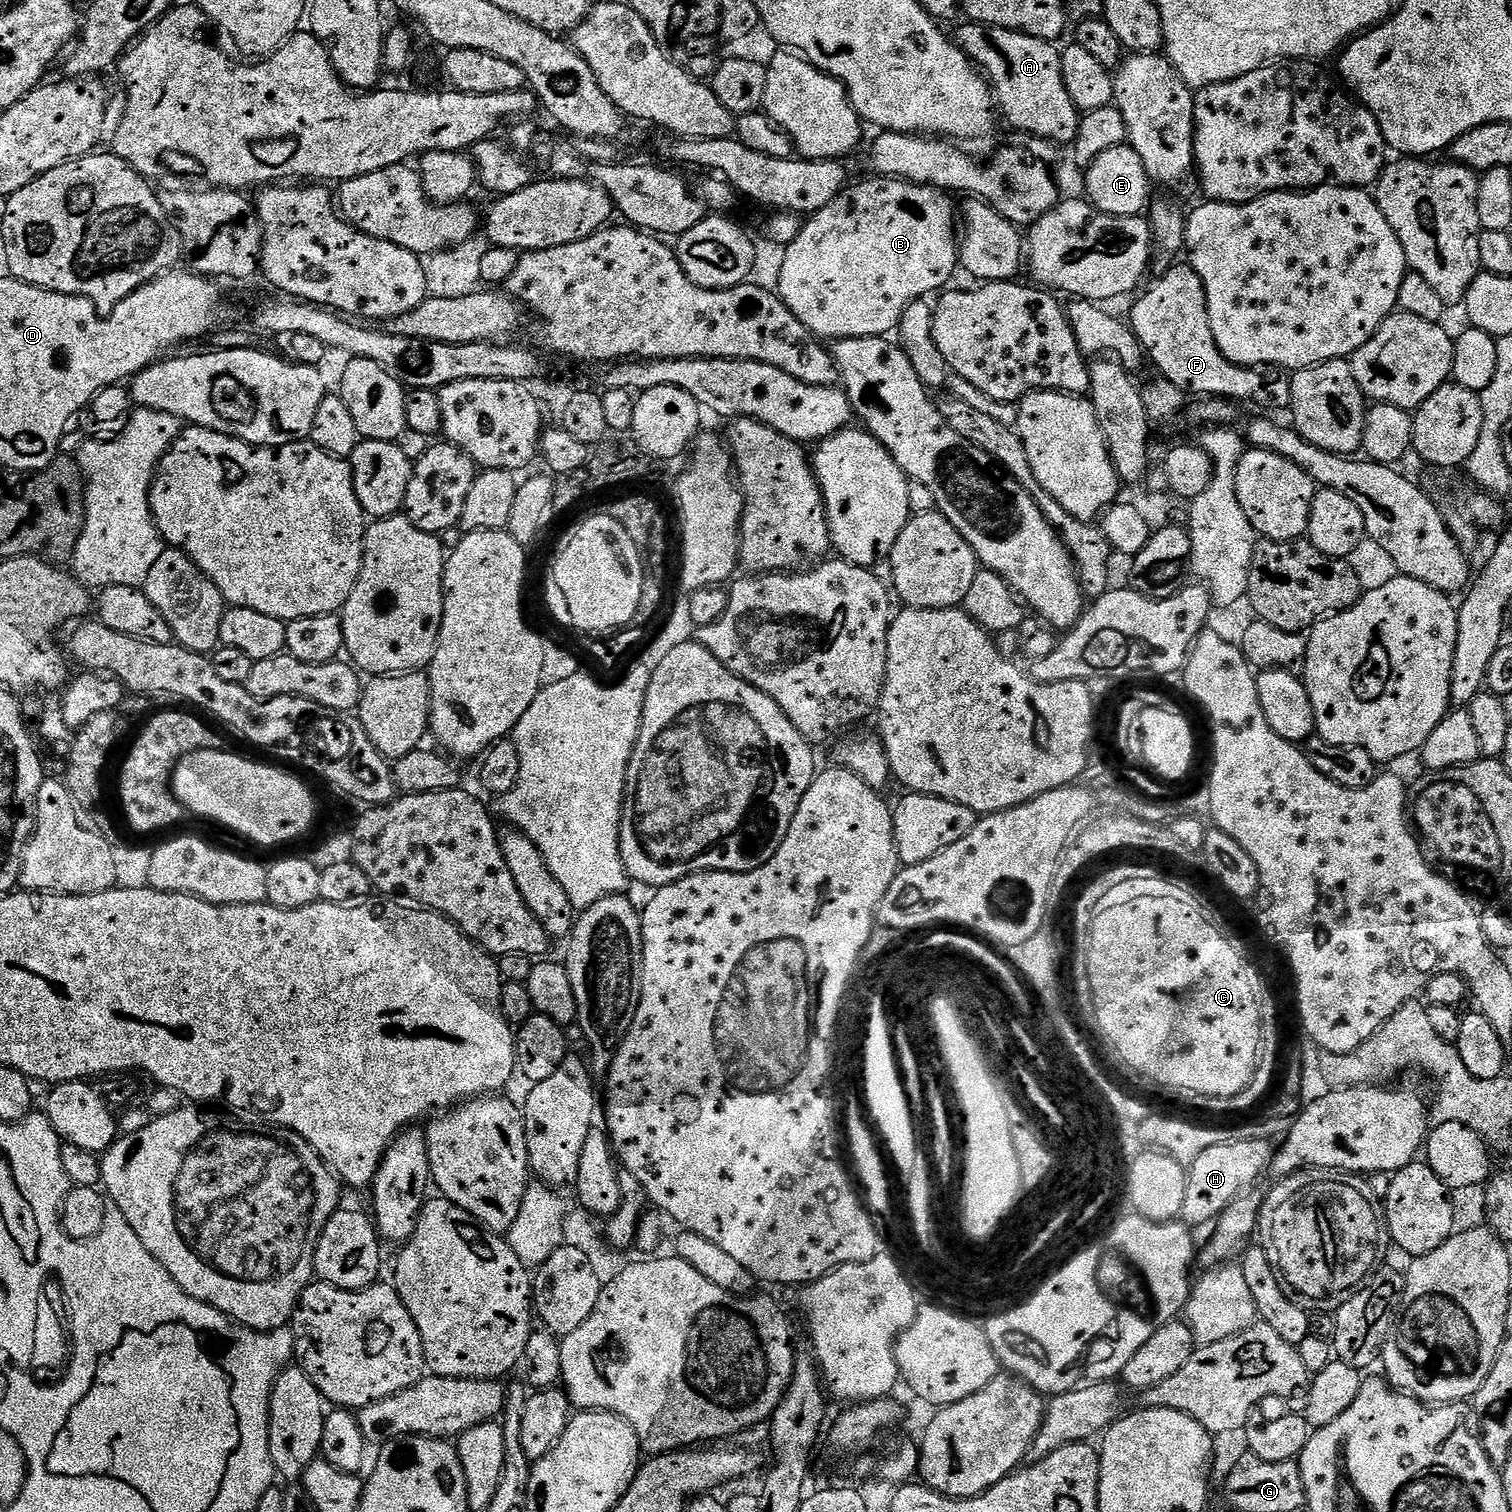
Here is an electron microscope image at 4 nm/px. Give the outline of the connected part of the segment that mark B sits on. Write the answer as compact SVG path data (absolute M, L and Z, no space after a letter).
M895 178L871 179L872 180L864 180L861 182L861 184L855 184L855 182L849 183L847 187L845 187L844 191L839 192L836 197L829 202L829 204L822 206L822 210L811 213L811 215L809 215L807 219L801 223L798 238L794 238L794 242L790 245L787 245L787 247L783 249L784 261L782 261L780 264L780 277L778 277L776 280L777 289L775 288L775 291L778 293L780 301L782 301L790 310L790 314L794 314L794 318L798 318L798 322L802 322L802 326L806 326L806 330L810 330L813 336L824 342L835 342L837 340L845 340L846 338L862 338L863 336L887 337L889 334L895 333L900 325L900 319L903 316L904 308L910 306L910 304L916 300L923 300L925 298L931 297L931 292L937 291L936 293L939 293L941 289L945 287L943 284L946 283L947 280L955 274L955 272L958 272L958 208L955 203L952 205L953 197L949 195L947 191L941 190L939 188L929 188L922 184L910 184L907 180L898 180Z

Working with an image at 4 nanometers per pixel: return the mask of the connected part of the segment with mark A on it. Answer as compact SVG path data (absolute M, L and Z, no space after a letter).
M964 22L954 39L986 77L1003 119L1005 116L1017 133L1050 140L1056 146L1071 145L1078 134L1081 113L1066 94L1061 49L1055 43L975 22Z

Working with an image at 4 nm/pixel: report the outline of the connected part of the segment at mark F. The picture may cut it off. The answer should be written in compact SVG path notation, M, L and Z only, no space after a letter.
M1177 262L1155 279L1152 285L1147 285L1148 292L1139 293L1140 301L1132 308L1130 327L1140 339L1140 347L1150 364L1160 371L1163 379L1192 398L1249 400L1264 408L1287 409L1291 405L1292 382L1281 369L1268 366L1261 370L1256 366L1235 364L1218 350L1218 342L1214 342L1210 330L1206 290L1191 264Z

